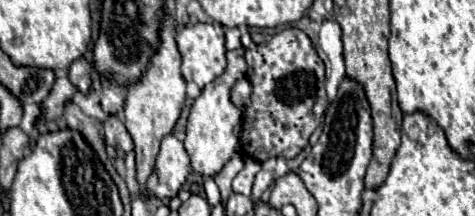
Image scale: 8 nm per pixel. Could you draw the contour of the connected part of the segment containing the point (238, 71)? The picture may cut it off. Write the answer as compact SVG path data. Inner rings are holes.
M244 47L226 53L226 69L216 81L208 83L200 97L194 99L188 125L186 125L186 139L184 147L192 161L192 169L204 177L214 177L228 159L240 149L240 133L242 133L242 111L230 101L230 89L236 81L246 77L246 61L244 61Z

